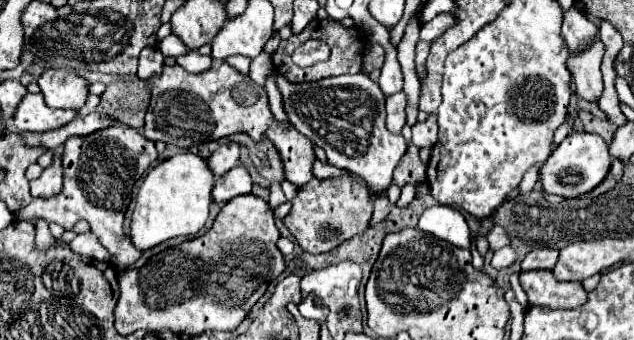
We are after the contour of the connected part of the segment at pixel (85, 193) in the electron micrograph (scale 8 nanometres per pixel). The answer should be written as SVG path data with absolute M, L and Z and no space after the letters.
M112 125L108 129L96 131L92 135L86 137L70 137L64 145L62 145L62 165L64 165L64 187L58 195L48 197L48 199L32 199L28 205L24 205L16 217L24 219L24 221L32 221L32 219L46 219L46 221L54 221L58 225L62 225L64 229L72 229L76 221L86 219L92 225L92 233L100 239L100 243L110 251L110 255L116 257L116 269L128 269L138 257L140 251L132 245L130 237L124 233L124 217L126 217L126 209L130 203L130 189L134 187L136 173L144 173L152 161L156 161L158 151L154 147L154 141L146 139L144 135L140 135L134 127L126 127L126 125Z

